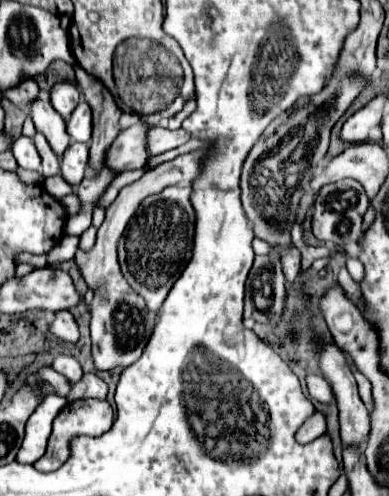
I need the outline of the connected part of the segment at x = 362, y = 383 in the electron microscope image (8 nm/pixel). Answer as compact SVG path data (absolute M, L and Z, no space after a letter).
M351 363L351 371L353 371L353 375L355 375L357 383L359 383L359 395L361 395L363 403L371 405L371 401L373 401L373 397L371 397L371 383L367 381L367 377L363 377L363 373L359 373L359 369L355 369L355 363Z

